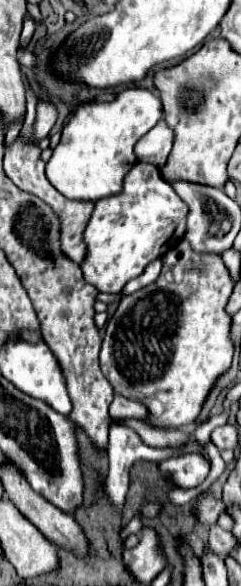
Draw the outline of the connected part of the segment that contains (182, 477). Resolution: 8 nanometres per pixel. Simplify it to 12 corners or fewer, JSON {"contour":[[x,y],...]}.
{"contour":[[204,453],[160,461],[178,487],[198,487],[208,477]]}

